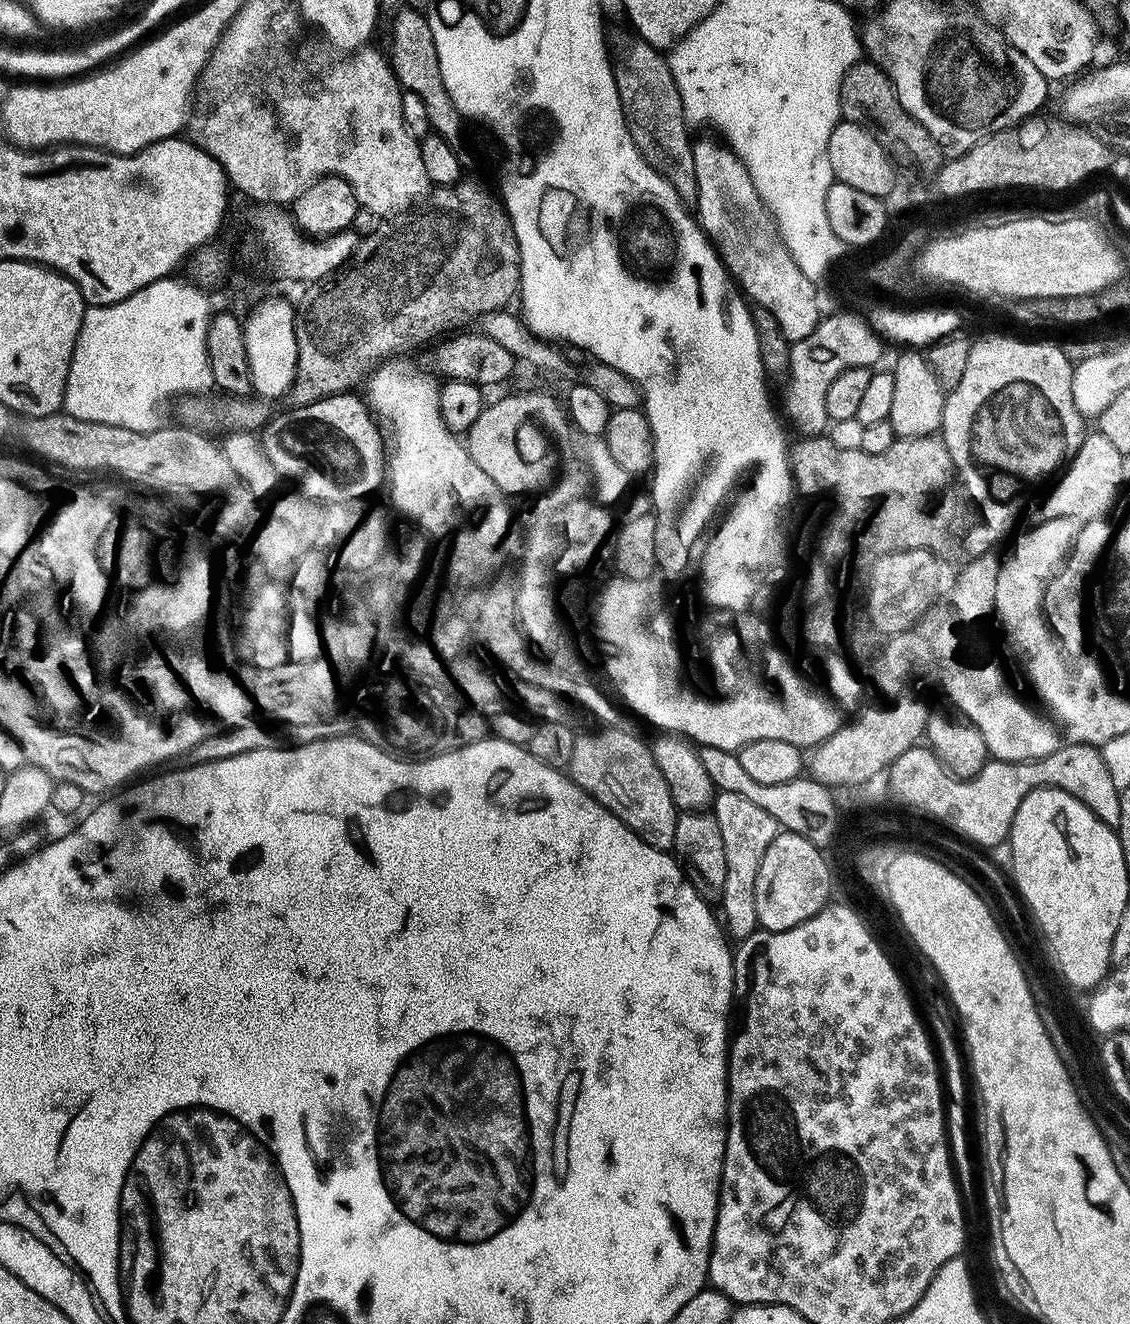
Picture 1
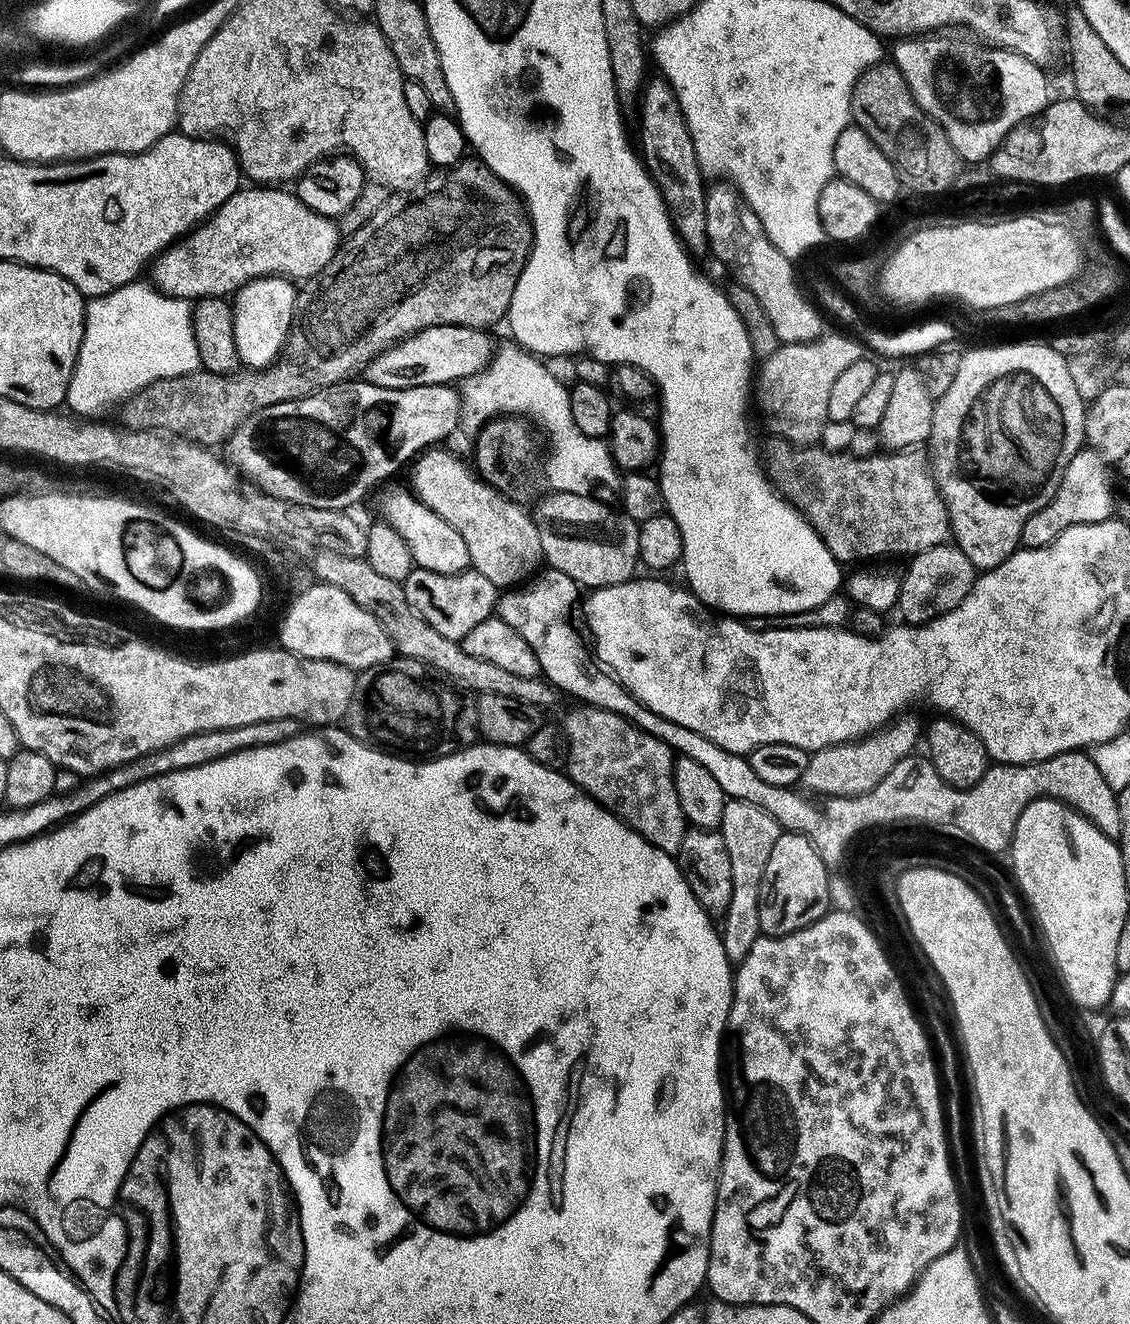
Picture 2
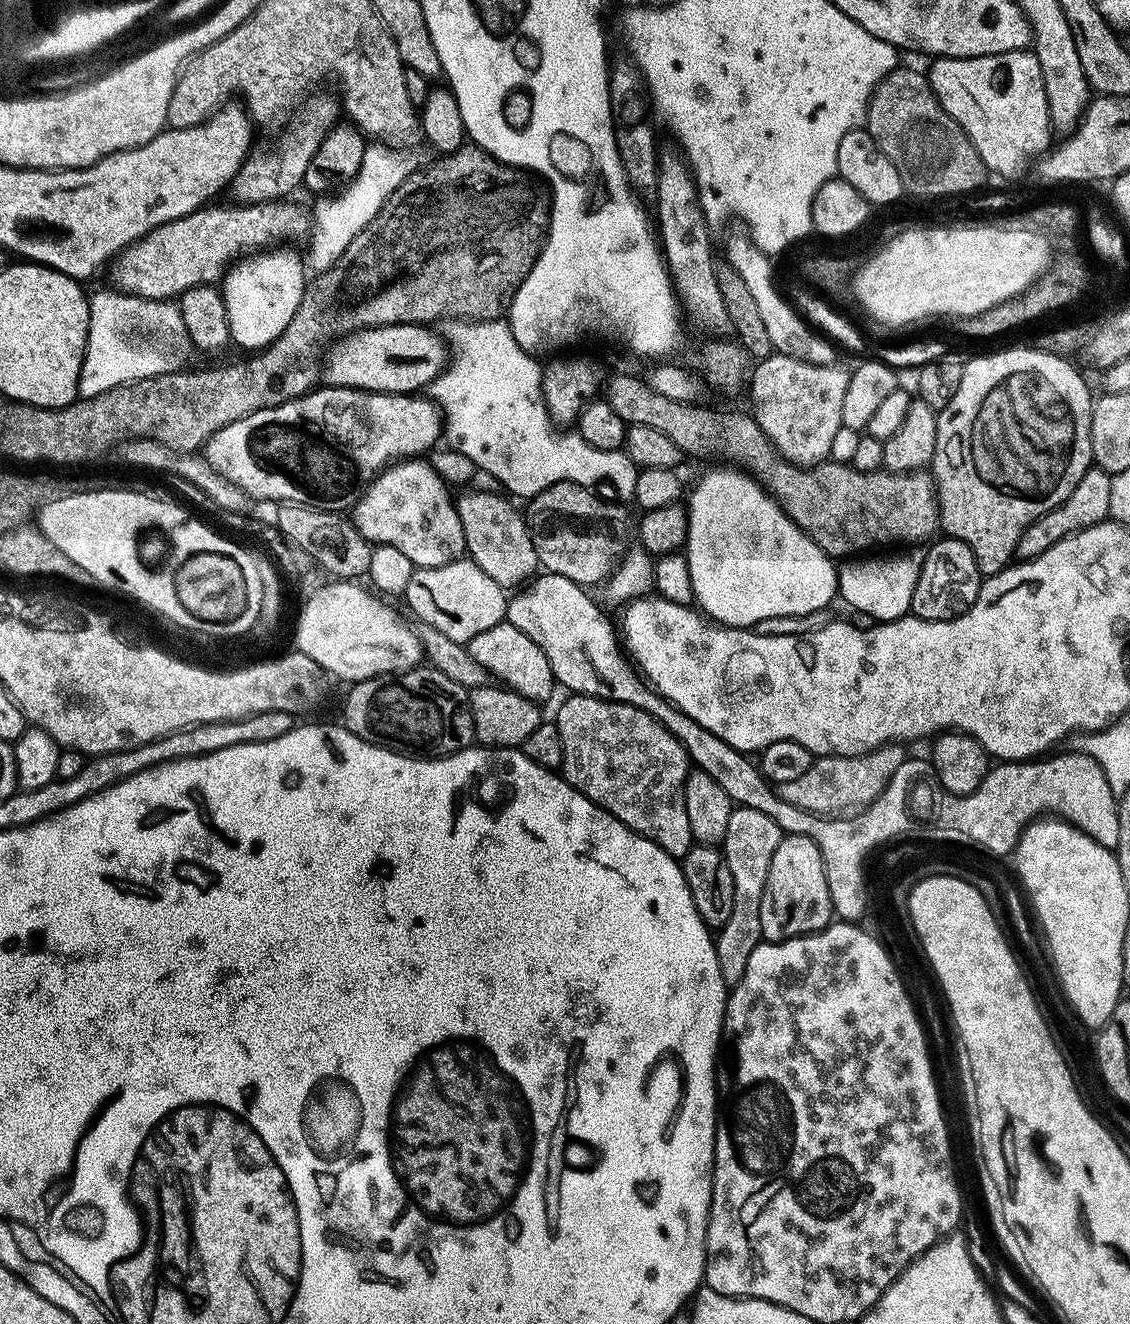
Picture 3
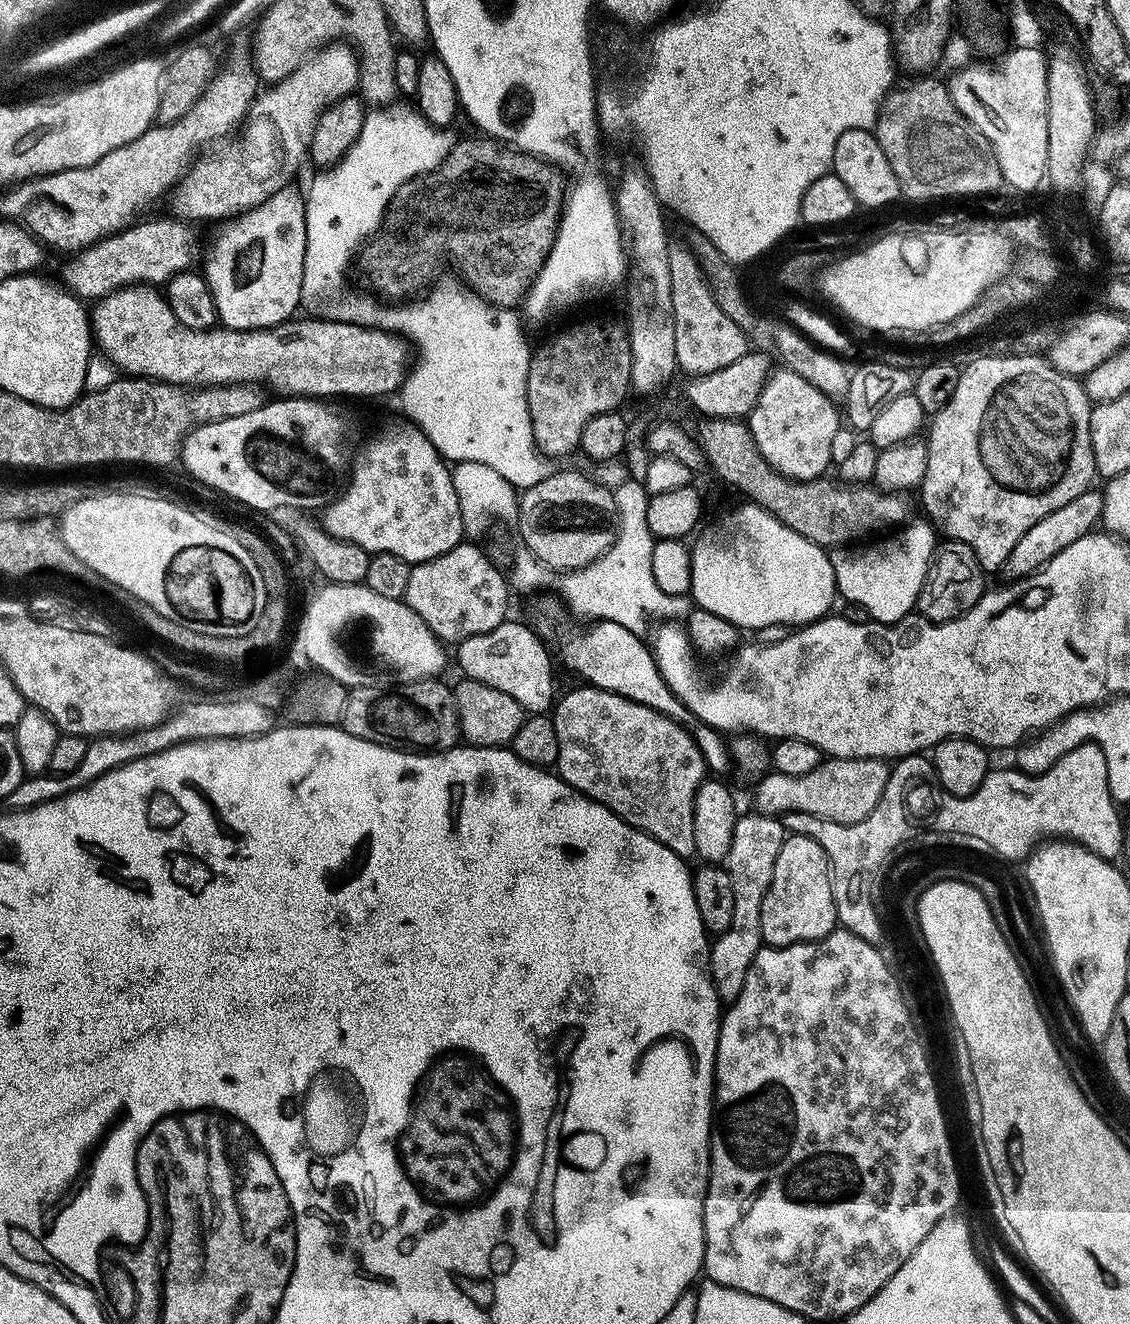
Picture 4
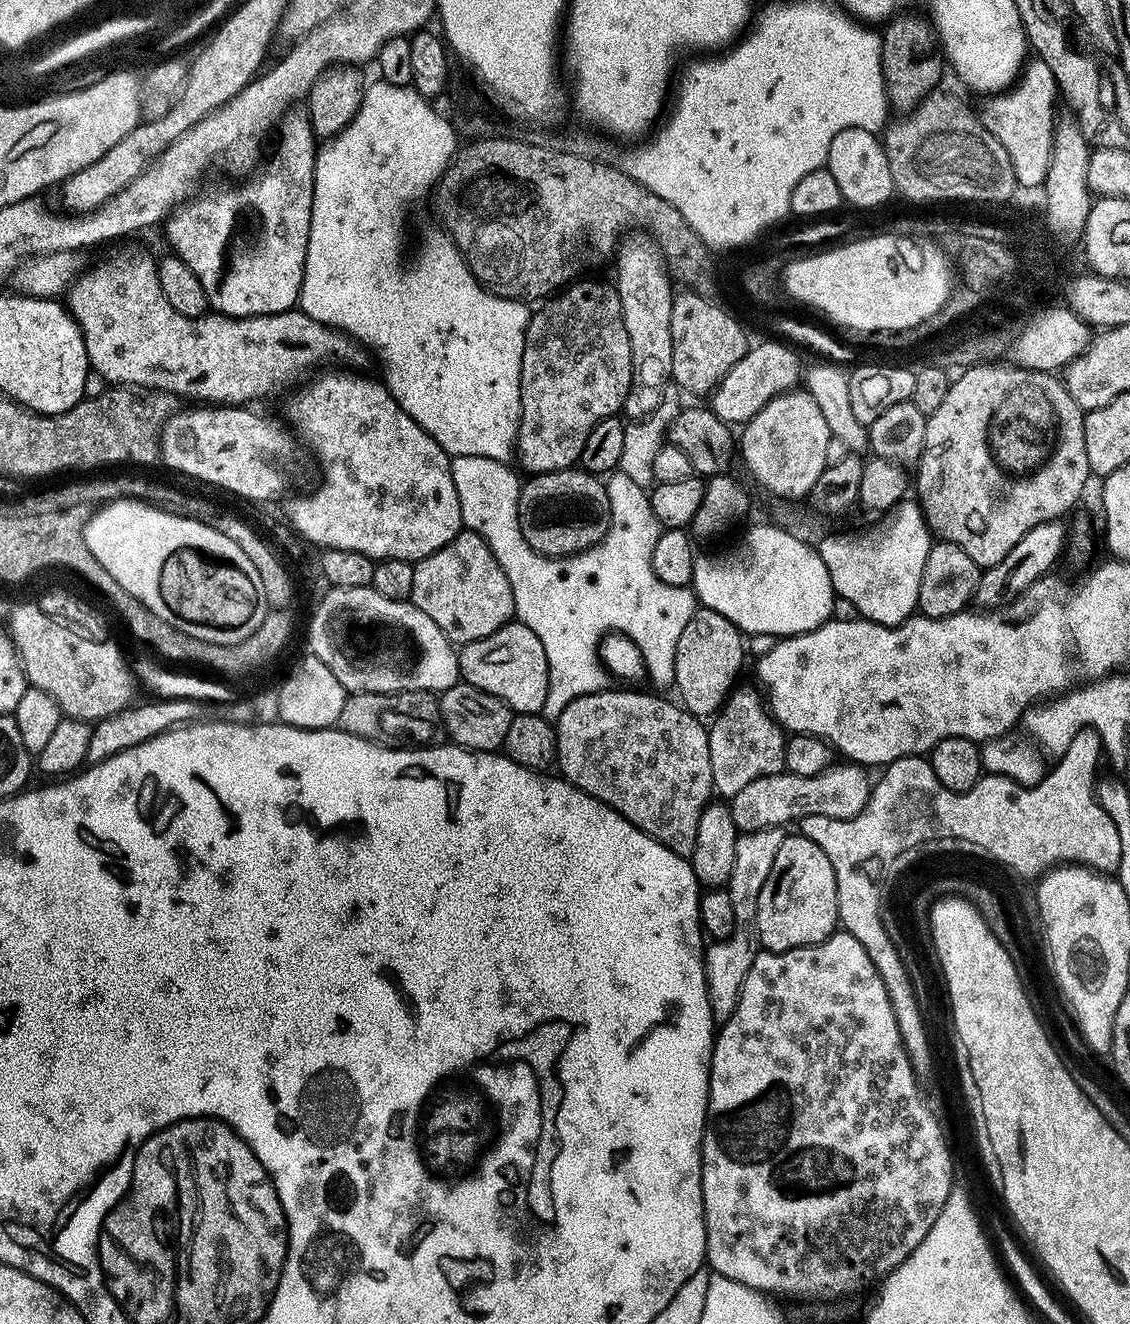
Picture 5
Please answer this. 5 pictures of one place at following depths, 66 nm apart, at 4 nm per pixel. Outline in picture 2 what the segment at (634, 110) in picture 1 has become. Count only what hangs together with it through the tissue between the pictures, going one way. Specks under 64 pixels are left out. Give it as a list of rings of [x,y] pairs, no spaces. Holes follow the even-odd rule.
[[[663,78],[649,79],[640,94],[638,121],[640,120],[640,144],[645,168],[652,175],[653,182],[672,215],[672,225],[680,235],[689,253],[709,251],[706,234],[706,198],[708,188],[706,173],[700,169],[698,154],[694,150],[694,142],[690,138],[690,130],[686,126],[686,118],[678,106],[674,90]]]

